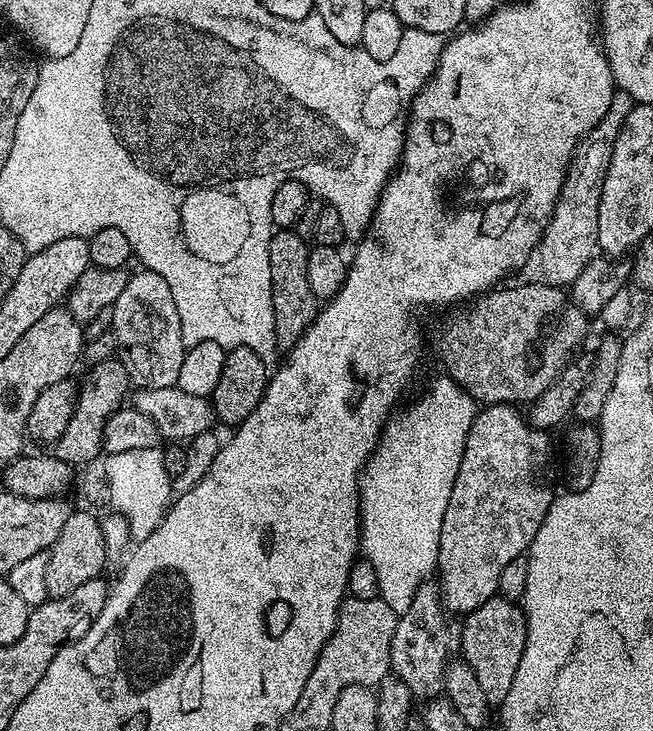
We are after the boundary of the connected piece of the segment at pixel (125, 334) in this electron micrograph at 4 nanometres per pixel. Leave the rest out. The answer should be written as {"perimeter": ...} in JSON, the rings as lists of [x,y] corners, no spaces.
{"perimeter":[[[139,271],[129,275],[126,290],[122,290],[122,294],[118,294],[118,302],[112,304],[112,331],[116,333],[118,358],[126,366],[129,381],[137,389],[175,388],[186,351],[178,306],[174,306],[174,294],[170,294],[170,286],[166,286],[162,274]]]}

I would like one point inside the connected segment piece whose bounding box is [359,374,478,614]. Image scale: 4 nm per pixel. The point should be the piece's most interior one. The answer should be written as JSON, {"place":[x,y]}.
{"place":[405,486]}

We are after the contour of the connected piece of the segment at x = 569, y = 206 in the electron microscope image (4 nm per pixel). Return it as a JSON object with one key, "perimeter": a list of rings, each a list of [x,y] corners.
{"perimeter":[[[619,90],[613,91],[610,110],[602,114],[602,120],[594,130],[585,134],[576,146],[576,153],[568,164],[568,173],[558,202],[554,206],[552,221],[544,231],[544,237],[538,245],[540,272],[545,281],[557,286],[570,286],[582,274],[587,264],[592,263],[598,252],[598,202],[602,198],[602,186],[610,166],[614,142],[634,107],[630,94]]]}

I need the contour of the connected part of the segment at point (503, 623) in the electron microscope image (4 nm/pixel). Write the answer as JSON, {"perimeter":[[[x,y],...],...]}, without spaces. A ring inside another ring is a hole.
{"perimeter":[[[500,594],[491,596],[489,600],[482,602],[482,606],[467,613],[463,617],[464,629],[460,632],[460,648],[464,651],[462,659],[470,666],[470,670],[474,670],[474,678],[478,678],[478,686],[482,686],[484,696],[492,706],[503,704],[506,694],[510,694],[510,686],[514,686],[514,670],[518,670],[518,662],[522,662],[522,650],[528,629],[523,607],[519,603],[511,604],[502,597]]]}

